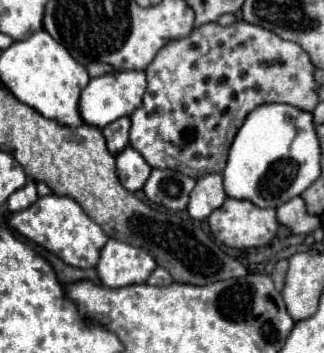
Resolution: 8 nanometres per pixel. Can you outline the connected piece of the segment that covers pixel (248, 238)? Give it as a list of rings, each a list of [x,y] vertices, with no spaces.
[[[227,198],[223,202],[221,208],[217,208],[215,212],[211,212],[209,216],[209,228],[213,232],[213,236],[223,242],[225,246],[237,248],[237,250],[245,250],[245,248],[257,248],[257,246],[265,246],[269,244],[279,228],[277,216],[273,208],[257,208],[247,200],[235,200],[235,198]]]

